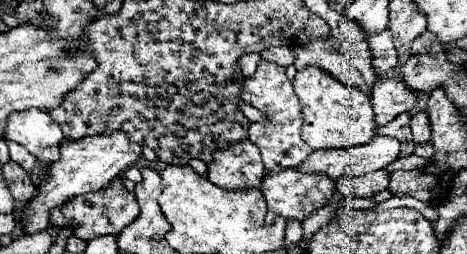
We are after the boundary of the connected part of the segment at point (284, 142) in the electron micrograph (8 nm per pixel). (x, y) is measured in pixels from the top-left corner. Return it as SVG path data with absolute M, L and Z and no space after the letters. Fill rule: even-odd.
M260 62L258 70L254 76L244 80L242 88L242 100L264 112L270 122L268 124L250 124L250 140L260 148L262 162L266 170L270 172L280 172L284 168L294 168L300 166L308 156L310 148L306 142L300 138L300 128L302 128L302 104L292 88L292 82L286 78L284 68L272 62ZM256 134L256 136L254 136Z

